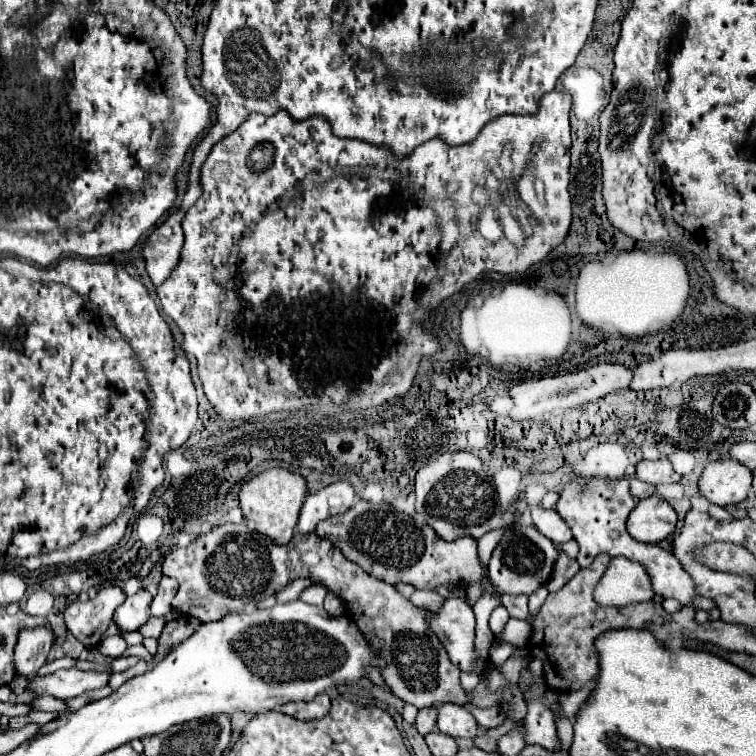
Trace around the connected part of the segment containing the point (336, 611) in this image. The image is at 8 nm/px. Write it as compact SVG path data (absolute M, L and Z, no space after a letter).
M327 593L327 597L325 597L325 609L327 609L329 615L337 615L337 617L345 615L345 605L343 605L343 601L341 601L339 597L335 597L333 593Z

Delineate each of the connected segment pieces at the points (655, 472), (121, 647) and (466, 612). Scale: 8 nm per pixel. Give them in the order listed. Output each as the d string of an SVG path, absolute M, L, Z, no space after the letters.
M657 459L657 461L639 461L637 463L637 477L641 481L659 485L659 483L679 483L681 475L677 475L671 467L669 459Z
M117 633L117 635L103 637L103 639L101 639L101 643L97 645L97 649L101 651L101 655L117 659L117 657L121 657L121 655L123 655L123 651L127 649L127 643L125 643L125 639Z
M461 597L447 599L443 609L437 611L435 619L431 621L431 629L445 645L449 659L461 671L471 671L473 661L477 659L473 649L475 615L467 601Z

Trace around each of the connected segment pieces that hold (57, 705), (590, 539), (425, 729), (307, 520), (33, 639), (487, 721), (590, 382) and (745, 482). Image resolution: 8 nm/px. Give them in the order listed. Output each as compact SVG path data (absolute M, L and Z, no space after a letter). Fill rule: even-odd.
M41 695L41 697L33 699L31 707L35 711L61 711L61 713L67 711L65 703L61 699L57 699L57 697L51 697L51 695Z
M575 477L561 489L561 499L557 501L557 511L567 521L567 525L573 531L575 541L579 544L579 553L576 558L579 566L581 568L589 567L593 563L593 559L601 553L607 553L609 557L623 555L631 561L639 561L639 563L647 565L647 571L649 571L649 577L653 583L653 591L657 595L675 597L681 605L691 605L693 599L699 595L697 595L697 591L693 591L693 579L689 579L689 573L685 569L681 569L681 565L673 557L673 553L661 549L655 543L635 541L627 533L625 521L635 505L637 503L633 501L633 497L629 493L627 479L611 481L611 479L595 479L595 477Z
M425 707L425 709L419 709L415 727L421 735L427 735L435 729L435 721L437 721L437 709L435 707Z
M335 481L331 485L321 487L317 493L307 495L301 513L297 531L299 533L313 533L315 525L331 515L345 513L355 501L355 489L349 481Z
M49 627L21 629L15 645L15 667L23 677L33 677L39 667L47 663L47 653L55 643L55 633Z
M468 704L468 708L473 717L477 719L479 726L486 729L498 726L506 719L506 715L503 713L499 705L481 709L472 704Z
M595 365L589 367L589 369L567 373L563 377L547 377L547 379L539 379L539 381L525 381L525 383L519 383L519 385L511 387L511 391L509 391L509 395L515 401L515 405L513 405L509 415L515 421L535 419L535 417L541 417L543 413L551 413L555 409L569 409L569 407L585 405L585 403L589 403L593 399L603 397L609 391L615 391L615 389L611 389L611 387L605 389L605 373L597 373ZM571 395L575 395L577 399L589 399L589 401L575 401L575 397L571 397Z
M717 459L707 463L699 479L699 491L715 505L741 503L751 491L753 473L733 459Z

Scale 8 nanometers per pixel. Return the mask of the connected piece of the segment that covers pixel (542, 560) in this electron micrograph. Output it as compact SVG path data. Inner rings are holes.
M515 525L507 529L499 545L495 547L489 561L489 579L497 593L511 595L531 595L535 593L553 573L553 565L557 559L557 549L551 539L541 535L533 525Z

